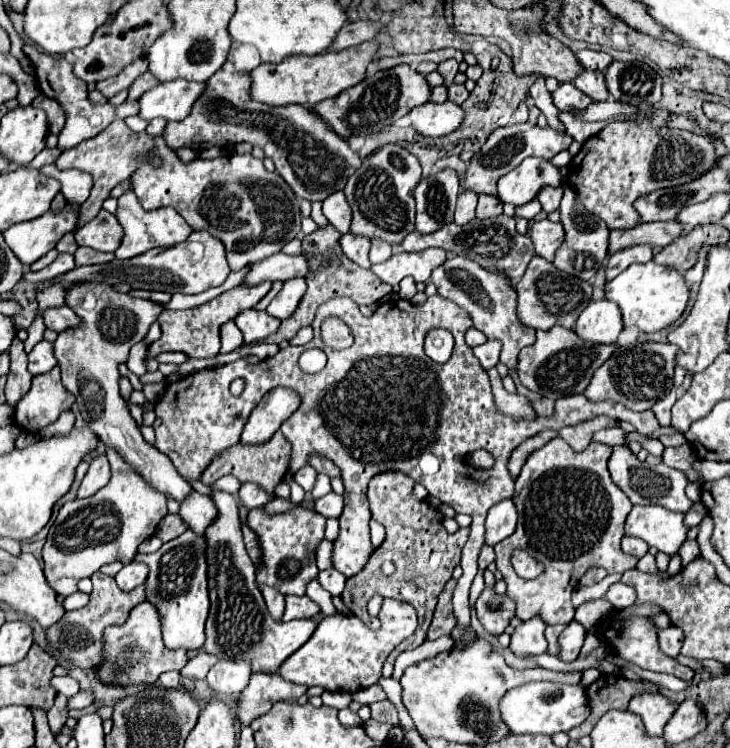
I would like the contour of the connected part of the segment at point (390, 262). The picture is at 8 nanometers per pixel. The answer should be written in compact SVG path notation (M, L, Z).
M425 249L419 253L401 251L391 255L385 263L371 265L371 269L381 281L389 285L397 285L407 275L411 275L417 283L425 283L429 281L431 271L443 265L445 259L447 259L447 253L443 249Z

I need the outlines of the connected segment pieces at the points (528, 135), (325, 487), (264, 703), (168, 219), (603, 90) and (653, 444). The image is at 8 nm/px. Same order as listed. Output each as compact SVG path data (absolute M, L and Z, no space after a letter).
M521 123L521 125L509 125L509 127L499 127L495 129L487 143L481 147L481 153L477 153L471 159L471 165L467 167L465 173L465 189L471 189L475 193L495 193L495 185L499 181L499 177L503 177L505 173L509 173L511 169L515 169L521 159L525 157L541 157L541 159L553 159L559 151L569 149L569 145L573 143L573 139L565 133L557 133L551 127L531 127L529 123Z
M317 475L317 483L315 483L315 487L313 487L313 491L311 491L311 497L313 499L319 499L319 497L323 497L323 495L327 495L331 491L331 479L327 477L327 475Z
M253 673L249 685L237 695L237 717L241 725L265 715L277 701L295 701L307 691L305 685L283 681L275 673Z
M133 189L125 191L121 197L119 197L119 209L117 209L117 219L119 223L123 225L125 229L125 237L119 245L119 249L115 251L115 257L117 259L129 259L129 257L135 257L137 253L145 253L145 249L151 249L151 247L173 247L181 241L185 241L193 229L189 227L189 223L175 211L175 209L157 209L153 213L149 211L143 211Z
M585 69L573 83L577 85L577 89L587 93L593 101L607 101L607 97L609 97L609 91L605 85L605 75L601 71Z
M631 432L627 434L626 443L629 444L631 441L637 441L642 444L642 447L647 449L648 452L656 457L662 457L665 447L658 439L650 439L638 432Z

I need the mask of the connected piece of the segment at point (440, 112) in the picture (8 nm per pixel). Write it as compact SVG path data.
M451 101L445 103L425 103L409 113L411 125L417 133L425 137L441 137L459 127L463 121L463 109Z

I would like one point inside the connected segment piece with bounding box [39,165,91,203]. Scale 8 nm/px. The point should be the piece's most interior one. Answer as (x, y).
(75, 185)

